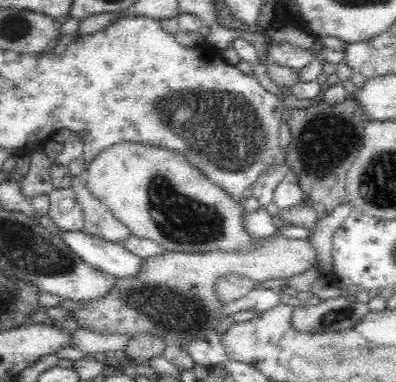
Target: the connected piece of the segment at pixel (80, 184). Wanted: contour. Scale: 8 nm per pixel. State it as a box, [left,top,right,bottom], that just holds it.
[71,176,130,243]

